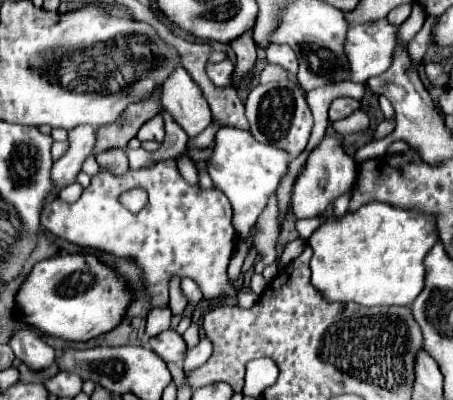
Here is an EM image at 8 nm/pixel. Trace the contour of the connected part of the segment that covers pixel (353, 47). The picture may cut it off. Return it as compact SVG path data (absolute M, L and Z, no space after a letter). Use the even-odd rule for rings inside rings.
M387 20L349 28L343 50L351 64L351 82L365 82L389 68L391 52L395 50L395 32L397 28Z

